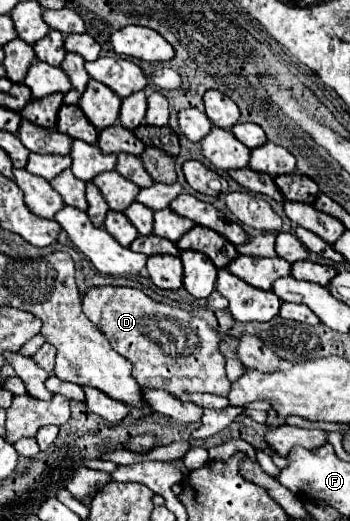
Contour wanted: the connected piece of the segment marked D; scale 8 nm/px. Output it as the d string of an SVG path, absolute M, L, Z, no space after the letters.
M93 287L83 297L83 313L107 335L109 343L133 365L133 379L141 387L165 389L173 395L181 393L215 393L227 395L231 381L225 375L225 359L219 353L219 335L203 319L189 315L187 311L171 305L163 305L147 297L143 291L133 287Z

